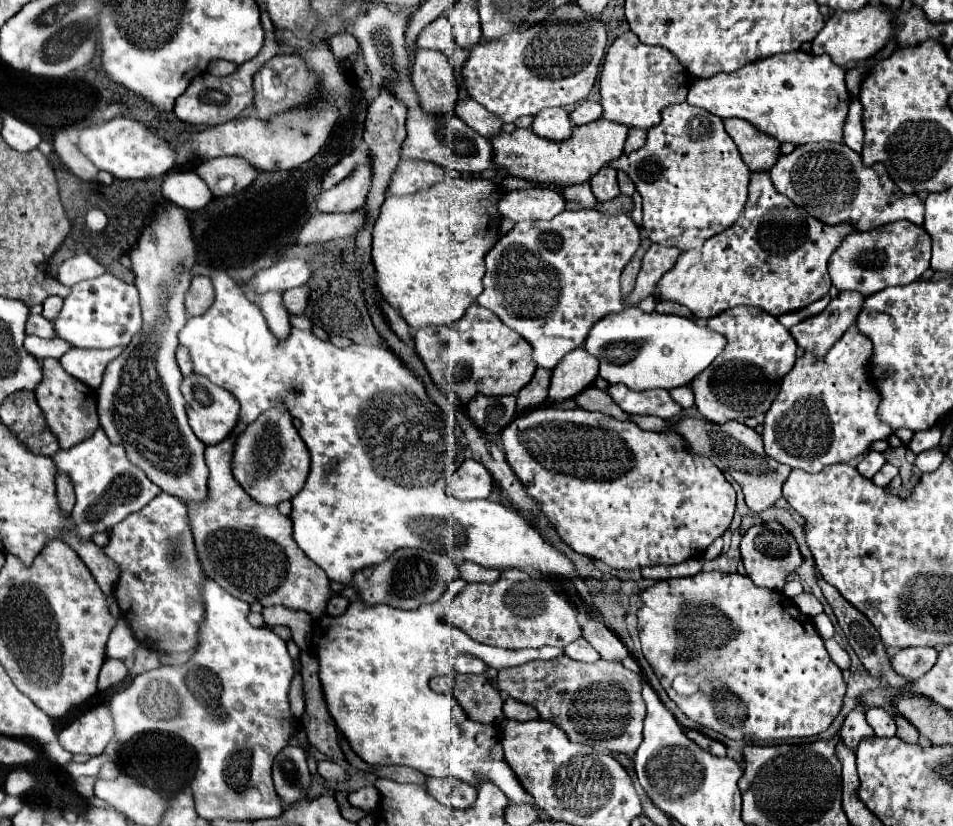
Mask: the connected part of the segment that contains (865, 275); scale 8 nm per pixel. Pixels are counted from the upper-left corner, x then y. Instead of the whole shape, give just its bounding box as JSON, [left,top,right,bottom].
[829,221,931,297]

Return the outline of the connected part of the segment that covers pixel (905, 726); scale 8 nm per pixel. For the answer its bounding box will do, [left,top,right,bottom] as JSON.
[893,713,919,743]

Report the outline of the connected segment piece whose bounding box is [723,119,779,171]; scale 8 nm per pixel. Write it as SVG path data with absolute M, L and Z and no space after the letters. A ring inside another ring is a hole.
M725 119L723 121L729 137L739 147L739 153L745 165L751 171L767 171L779 157L779 141L757 131L743 119Z

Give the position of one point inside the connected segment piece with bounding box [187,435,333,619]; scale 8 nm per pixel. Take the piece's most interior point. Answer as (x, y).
(248, 549)

